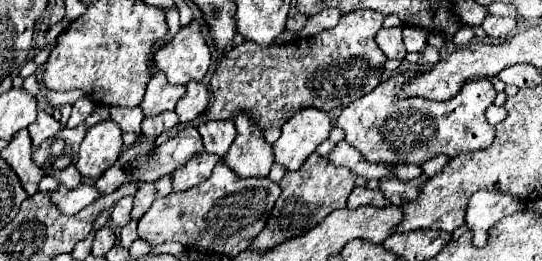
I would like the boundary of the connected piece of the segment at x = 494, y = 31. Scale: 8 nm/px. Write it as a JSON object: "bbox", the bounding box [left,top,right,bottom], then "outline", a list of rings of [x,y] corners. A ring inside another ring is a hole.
{"bbox":[481,16,517,42],"outline":[[[487,16],[481,26],[483,26],[489,40],[501,42],[501,40],[507,40],[509,34],[513,34],[517,20],[515,18],[501,18],[501,16]]]}

